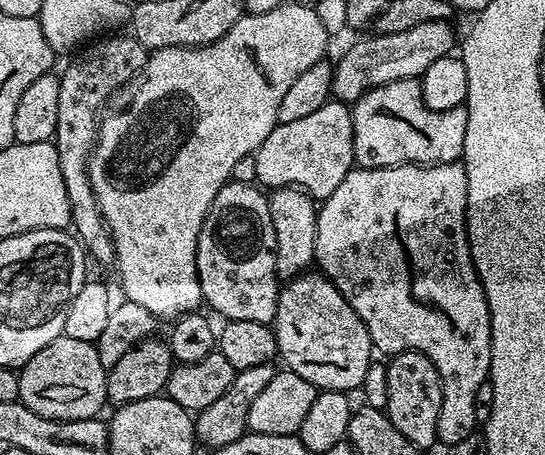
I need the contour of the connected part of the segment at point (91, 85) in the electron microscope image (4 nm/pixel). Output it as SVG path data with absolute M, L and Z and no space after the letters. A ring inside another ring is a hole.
M108 35L103 39L96 39L83 50L81 57L73 56L64 73L59 74L60 90L58 91L58 127L54 144L58 151L58 167L62 167L62 183L66 183L66 195L70 199L70 211L72 212L71 228L81 245L84 246L87 256L96 261L111 262L114 257L112 236L108 234L108 225L104 222L104 216L96 202L94 191L90 187L88 178L88 157L92 153L92 147L96 144L96 131L98 118L102 110L109 104L110 98L117 91L124 88L133 77L139 73L141 67L148 61L149 50L142 43L138 43L131 35Z

